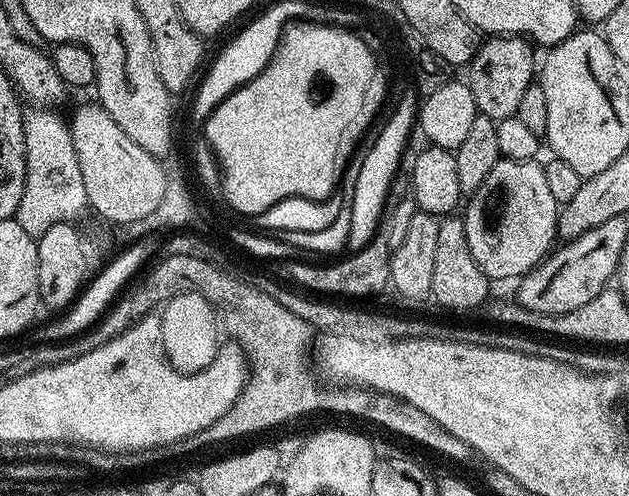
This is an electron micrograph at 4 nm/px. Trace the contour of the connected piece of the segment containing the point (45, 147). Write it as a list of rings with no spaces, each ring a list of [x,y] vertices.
[[[34,106],[22,117],[22,133],[26,139],[26,177],[16,219],[25,232],[35,238],[42,236],[48,226],[77,221],[77,216],[88,208],[84,178],[80,174],[69,129],[64,120],[50,112],[53,111],[49,107]]]

